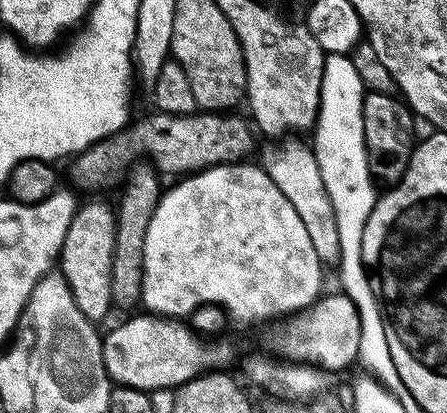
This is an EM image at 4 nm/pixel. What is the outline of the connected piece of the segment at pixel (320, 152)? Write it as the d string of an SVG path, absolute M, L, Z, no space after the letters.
M328 55L323 62L321 102L319 116L315 120L313 129L313 135L315 135L313 147L317 166L321 166L321 182L325 182L329 202L333 202L333 214L337 214L337 242L340 243L337 265L340 284L338 287L357 308L361 322L358 363L364 364L368 368L366 371L374 379L386 386L395 396L400 397L404 387L397 366L393 366L393 358L389 354L389 346L385 338L387 323L383 321L383 310L379 303L376 285L369 279L367 269L363 267L361 254L361 238L365 238L365 222L369 222L369 214L377 199L375 184L371 181L373 168L369 163L363 129L364 95L361 74L357 74L357 66L353 66L350 55Z

